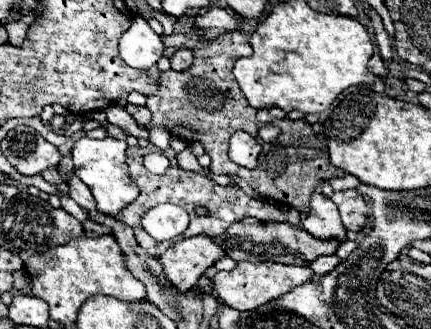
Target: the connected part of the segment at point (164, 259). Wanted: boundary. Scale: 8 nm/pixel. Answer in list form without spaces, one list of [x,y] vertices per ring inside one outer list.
[[[198,234],[170,246],[160,256],[160,264],[164,266],[164,274],[172,282],[172,286],[178,292],[188,292],[196,286],[204,270],[210,268],[222,256],[224,250],[214,244],[210,236]]]

